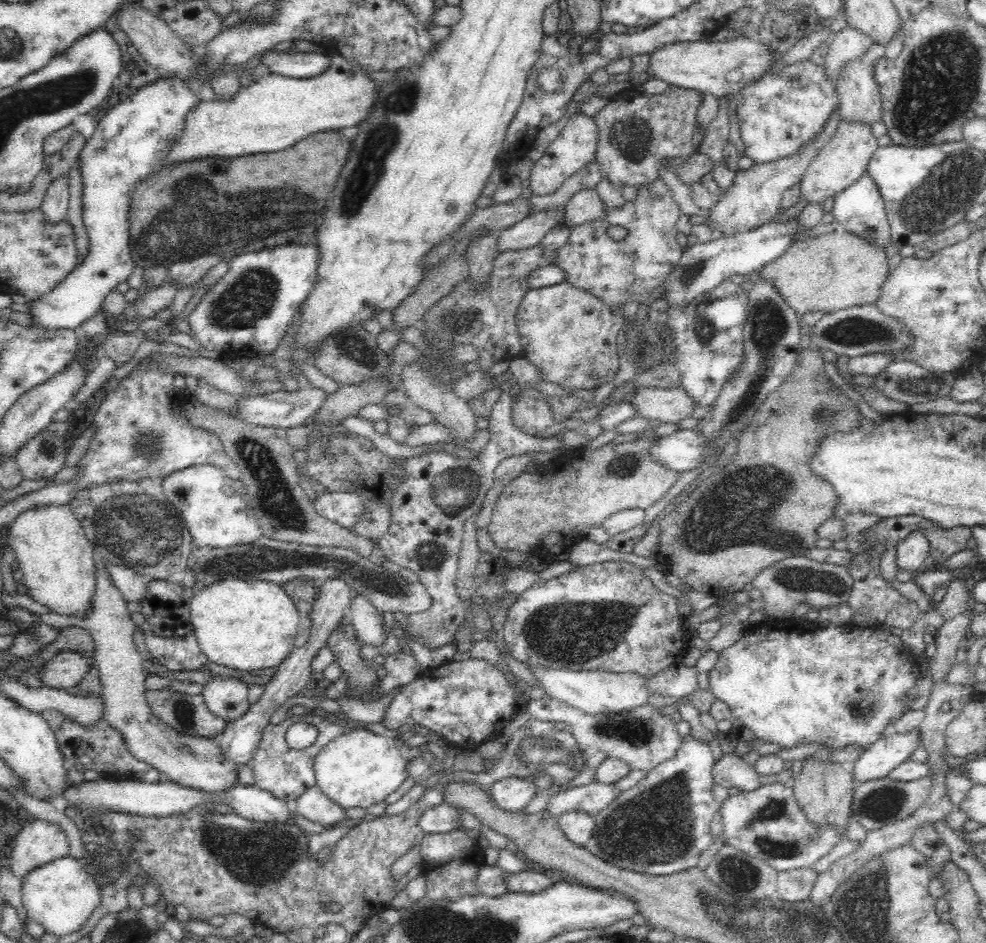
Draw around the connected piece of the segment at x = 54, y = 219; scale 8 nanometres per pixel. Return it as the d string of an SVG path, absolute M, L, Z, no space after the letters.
M68 176L58 177L50 184L40 206L45 219L44 223L53 225L66 220L68 198L70 196L68 192L70 192L68 189Z

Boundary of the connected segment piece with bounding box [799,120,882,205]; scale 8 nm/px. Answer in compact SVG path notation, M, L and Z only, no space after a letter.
M841 120L834 136L818 151L814 160L808 165L799 182L800 200L806 204L820 205L830 196L834 198L839 192L848 188L866 173L866 166L872 152L882 141L872 135L870 125L860 122L846 122Z

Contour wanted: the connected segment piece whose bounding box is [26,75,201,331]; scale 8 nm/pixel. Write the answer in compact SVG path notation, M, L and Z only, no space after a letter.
M170 75L168 77L154 80L142 88L134 91L127 99L121 100L119 103L114 105L112 108L108 109L101 120L97 122L95 126L95 131L93 132L91 139L85 140L80 154L78 154L78 169L80 171L81 180L82 180L82 219L83 224L86 228L88 234L89 244L87 249L87 254L84 255L83 261L76 265L74 270L70 272L64 280L60 280L50 292L42 294L40 298L36 300L30 300L29 303L29 314L30 314L30 323L26 326L36 327L38 329L72 329L73 331L78 331L78 328L81 324L84 324L86 321L89 321L97 312L100 310L100 306L103 304L104 299L108 296L109 292L112 292L120 282L124 282L126 278L131 274L134 267L132 262L132 257L130 257L130 249L128 249L128 238L129 235L129 224L128 224L128 212L130 211L129 204L131 202L131 191L134 188L134 185L138 184L140 181L143 181L145 178L148 178L152 173L160 170L162 164L170 164L170 162L165 162L173 144L177 141L177 138L183 133L185 124L186 124L186 115L193 111L193 108L201 102L199 98L199 88L194 88L186 80L182 80L177 76Z

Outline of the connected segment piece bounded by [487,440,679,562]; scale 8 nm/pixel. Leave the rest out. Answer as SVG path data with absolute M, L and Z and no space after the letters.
M650 440L640 442L624 442L614 444L612 441L596 450L587 446L579 446L556 457L548 463L539 466L534 473L522 472L512 480L500 494L493 510L493 517L487 526L496 547L509 551L528 553L542 561L552 562L554 555L550 550L556 544L566 551L577 544L578 538L584 538L585 530L600 527L615 512L626 509L642 509L643 511L657 503L678 480L679 472L669 470L655 462L649 451L653 446Z

